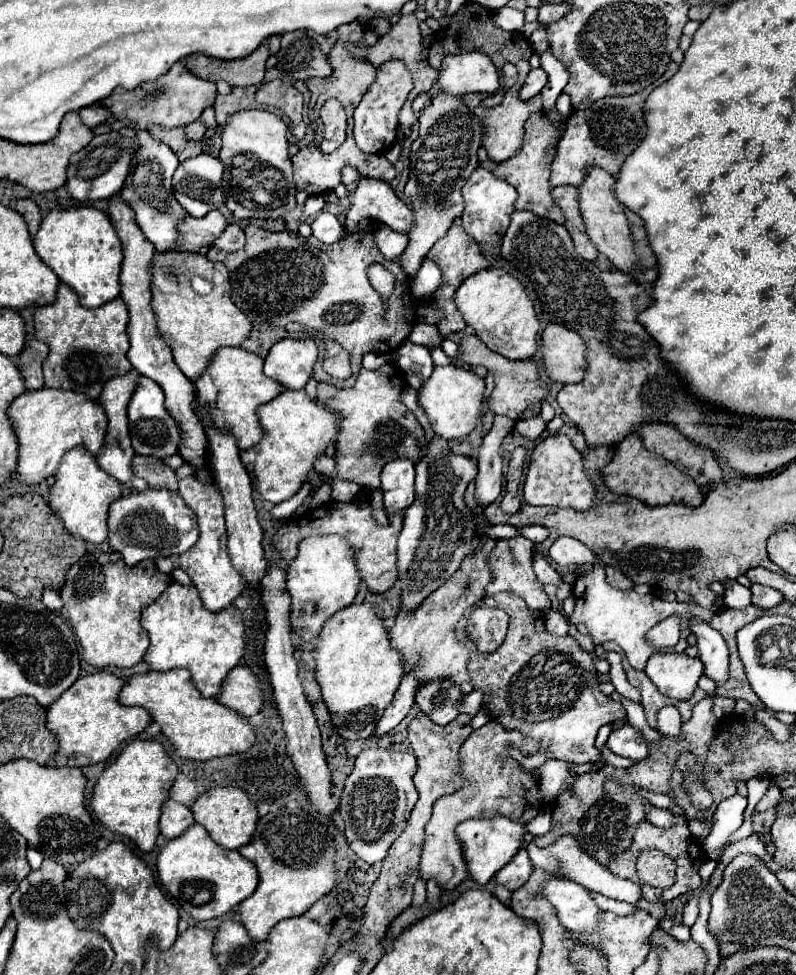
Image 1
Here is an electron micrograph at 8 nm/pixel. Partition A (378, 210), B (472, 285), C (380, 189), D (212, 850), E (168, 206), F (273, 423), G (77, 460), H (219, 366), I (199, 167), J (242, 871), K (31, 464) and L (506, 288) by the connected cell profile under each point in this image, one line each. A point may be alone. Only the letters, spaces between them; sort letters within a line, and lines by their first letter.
A C
B L
D J
E
F
G
H
I
K

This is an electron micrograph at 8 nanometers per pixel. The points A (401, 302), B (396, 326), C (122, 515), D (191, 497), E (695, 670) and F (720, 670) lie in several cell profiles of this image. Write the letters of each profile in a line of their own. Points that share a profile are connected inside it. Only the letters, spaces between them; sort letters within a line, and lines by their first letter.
A B
C
D
E
F

